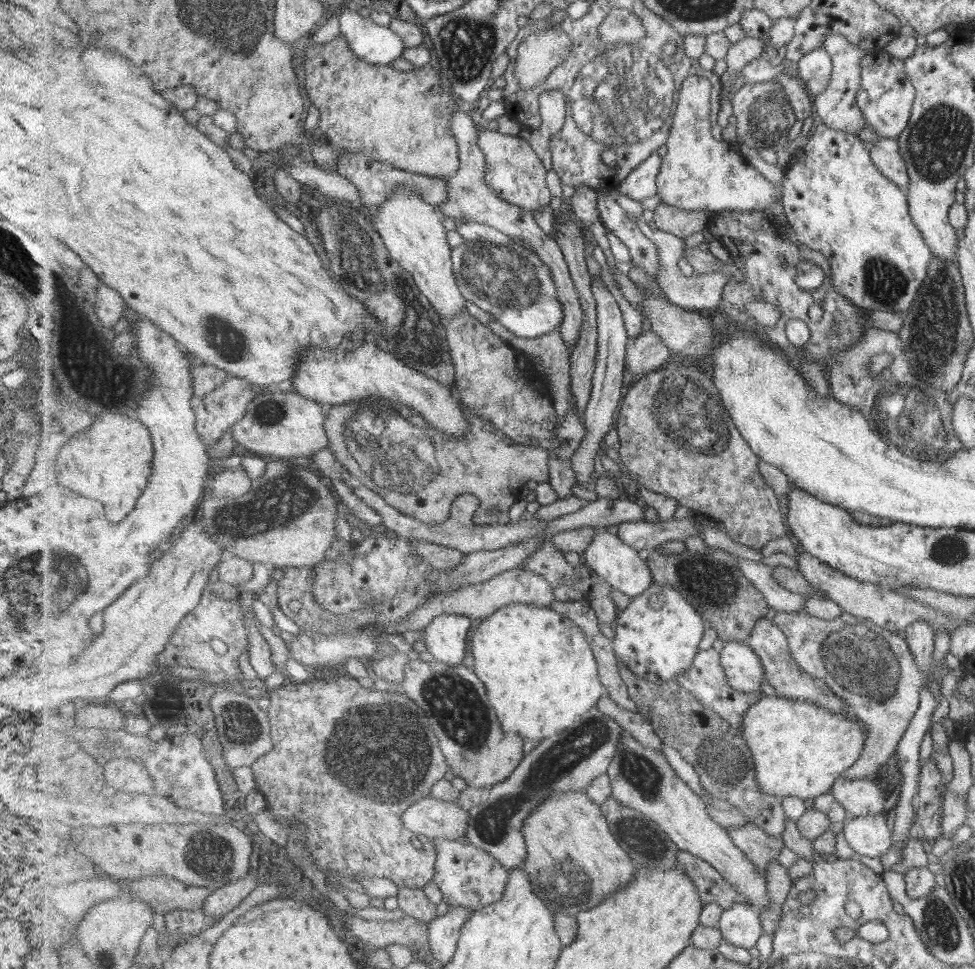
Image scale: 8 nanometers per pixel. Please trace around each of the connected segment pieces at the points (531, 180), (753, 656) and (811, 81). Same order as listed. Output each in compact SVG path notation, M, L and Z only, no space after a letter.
M483 127L480 131L479 147L487 158L487 183L500 194L501 198L532 213L549 205L551 192L547 188L547 170L527 140L520 138L519 135L511 136Z
M729 642L720 652L728 684L746 694L759 693L765 682L764 664L749 644Z
M824 47L806 54L798 63L798 78L813 96L829 88L831 72L833 72L833 62Z

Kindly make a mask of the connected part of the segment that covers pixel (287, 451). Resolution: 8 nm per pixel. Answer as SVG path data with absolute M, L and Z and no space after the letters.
M266 389L259 391L247 407L244 416L232 426L235 442L243 444L258 456L273 455L280 460L311 457L313 454L329 449L326 423L328 406L307 398L297 391Z

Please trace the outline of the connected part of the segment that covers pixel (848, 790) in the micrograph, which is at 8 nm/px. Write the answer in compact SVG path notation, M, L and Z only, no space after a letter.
M843 775L835 781L831 793L839 802L843 803L850 817L864 817L883 812L883 806L885 806L885 791L884 784L878 778L851 779Z

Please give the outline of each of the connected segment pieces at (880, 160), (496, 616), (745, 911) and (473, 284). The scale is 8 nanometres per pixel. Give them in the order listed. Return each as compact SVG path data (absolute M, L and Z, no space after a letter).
M878 138L870 150L877 169L897 186L908 186L907 166L899 152L895 139Z
M516 603L504 606L487 619L482 619L472 640L474 667L478 678L488 690L505 734L544 741L573 726L603 696L605 686L600 680L596 656L585 632L555 607Z
M745 904L724 910L718 928L723 932L724 940L740 947L741 951L755 947L761 934L765 933L760 910Z
M466 241L452 252L453 268L464 297L485 312L489 312L502 326L519 338L537 338L560 330L564 321L564 303L560 301L550 266L526 245L495 245L489 241Z

